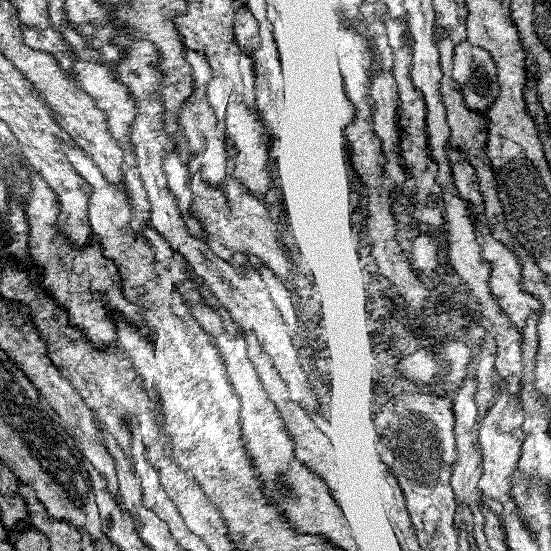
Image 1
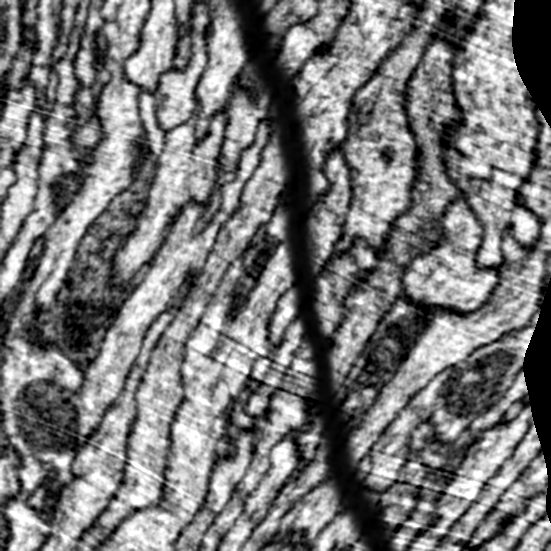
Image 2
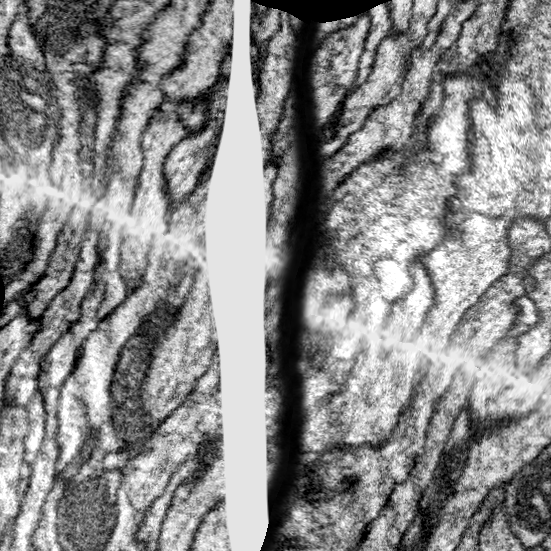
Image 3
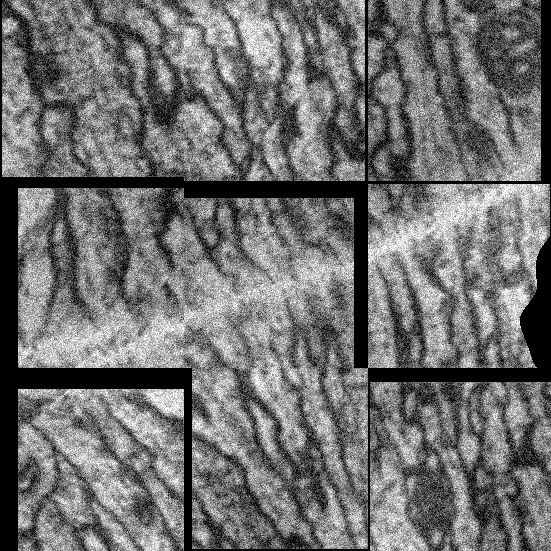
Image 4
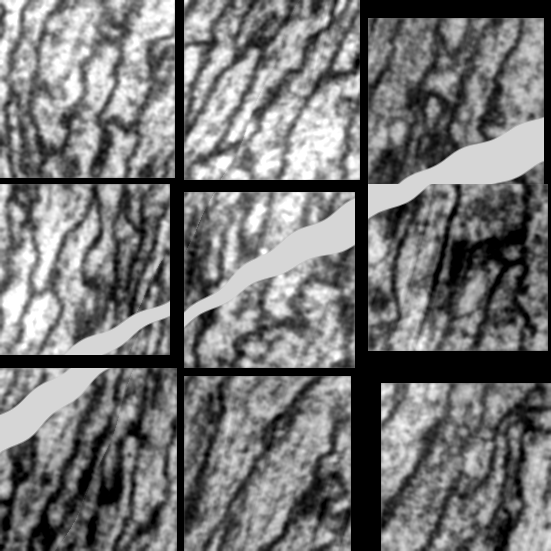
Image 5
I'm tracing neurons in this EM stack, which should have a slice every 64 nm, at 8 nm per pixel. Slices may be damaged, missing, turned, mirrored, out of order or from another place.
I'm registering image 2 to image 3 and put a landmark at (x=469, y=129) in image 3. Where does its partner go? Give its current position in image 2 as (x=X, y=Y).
(x=384, y=40)

